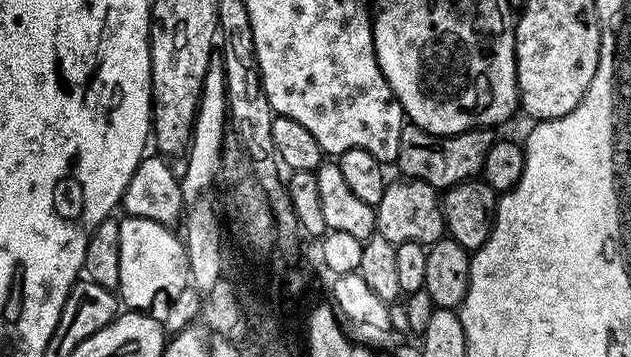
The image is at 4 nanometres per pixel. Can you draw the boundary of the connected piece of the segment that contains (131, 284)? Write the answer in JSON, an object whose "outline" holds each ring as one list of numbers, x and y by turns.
{"outline":[[125,216,120,221,120,242,118,243,118,271,120,288,118,297,129,310,148,311,163,293,175,295,189,288,190,276,188,252,185,242,172,234,169,226,145,217]]}

